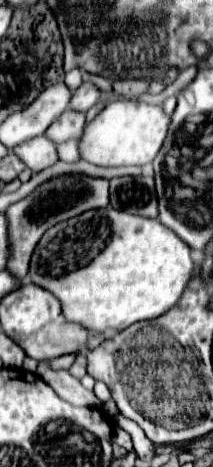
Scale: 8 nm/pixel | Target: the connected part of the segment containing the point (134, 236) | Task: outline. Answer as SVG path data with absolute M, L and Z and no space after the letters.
M108 206L82 212L80 216L52 226L32 254L28 276L34 284L50 290L62 302L66 320L78 322L90 332L100 334L106 328L124 330L134 322L154 320L168 312L168 308L174 308L188 282L196 276L196 262L190 252L188 244L184 244L170 228L160 224L158 218L148 220Z

